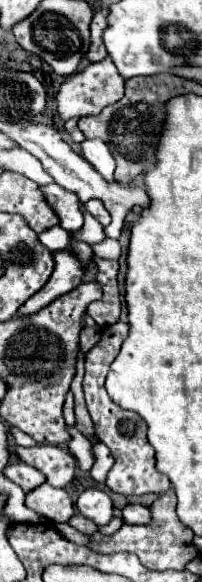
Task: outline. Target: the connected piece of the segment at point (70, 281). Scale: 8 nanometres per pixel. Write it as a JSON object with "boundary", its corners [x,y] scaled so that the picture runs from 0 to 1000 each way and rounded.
{"boundary":[[[342,430],[282,433],[272,436],[272,464],[262,464],[262,474],[243,478],[243,485],[173,509],[153,509],[94,529],[84,543],[104,543],[104,540],[173,540],[183,533],[223,529],[272,512],[351,502],[371,491],[401,488],[401,474],[411,474],[401,450]]]}

